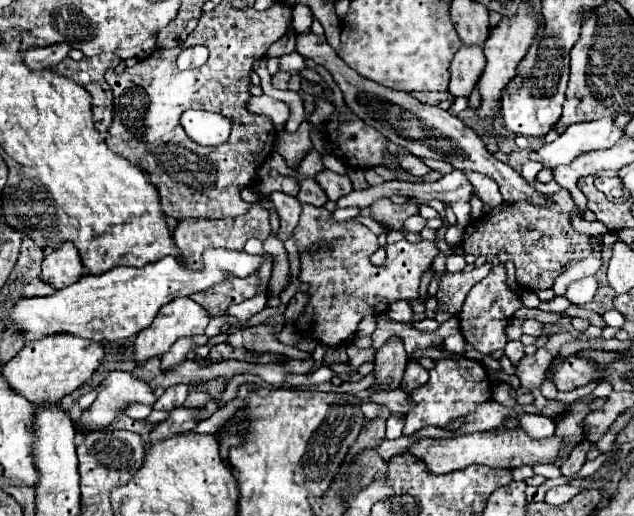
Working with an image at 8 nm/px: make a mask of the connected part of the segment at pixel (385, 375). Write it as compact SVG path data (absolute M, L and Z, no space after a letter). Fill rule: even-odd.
M389 339L377 355L375 355L375 385L381 387L381 391L391 391L401 385L403 371L407 367L407 353L403 349L403 343L399 339Z

